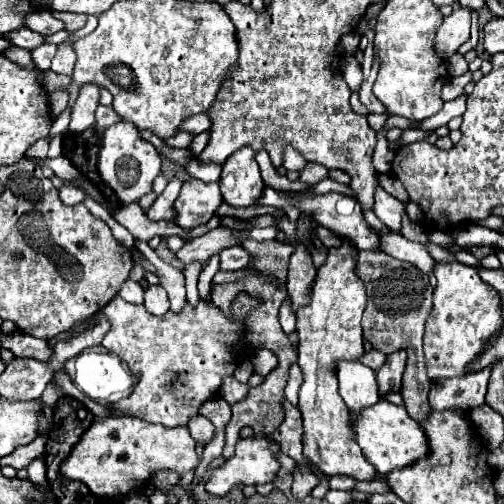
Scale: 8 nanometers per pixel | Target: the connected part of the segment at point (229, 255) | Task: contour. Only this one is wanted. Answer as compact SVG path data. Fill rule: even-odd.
M243 246L227 248L219 254L219 258L221 258L221 270L239 270L247 268L253 262L253 256Z

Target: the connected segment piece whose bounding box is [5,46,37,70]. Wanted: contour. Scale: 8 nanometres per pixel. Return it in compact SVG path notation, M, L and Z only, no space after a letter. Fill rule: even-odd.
M11 48L11 50L7 50L5 52L5 56L9 58L9 60L13 60L15 64L19 64L19 66L25 66L25 68L35 68L37 70L37 66L35 66L35 62L33 62L33 58L31 58L31 52L27 52L25 48Z

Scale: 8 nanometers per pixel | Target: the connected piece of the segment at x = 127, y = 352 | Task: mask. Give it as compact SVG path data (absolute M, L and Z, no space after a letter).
M241 292L231 302L231 316L203 298L199 298L195 308L185 302L179 312L169 310L163 316L151 316L143 304L129 304L121 296L115 296L101 310L111 322L103 346L131 368L137 384L131 396L119 404L111 404L111 410L167 428L187 426L199 414L201 406L217 396L223 378L233 376L239 362L247 358L245 320L261 304L261 298Z

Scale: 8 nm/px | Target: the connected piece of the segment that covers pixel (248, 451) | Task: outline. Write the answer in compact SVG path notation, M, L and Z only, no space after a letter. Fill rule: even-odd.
M253 436L253 438L241 438L237 442L237 448L235 448L235 454L223 464L219 466L217 470L213 470L211 478L207 480L205 488L207 492L215 494L215 496L225 496L235 484L267 484L267 482L273 482L281 464L277 460L277 454L279 454L279 442L269 438L269 436Z

